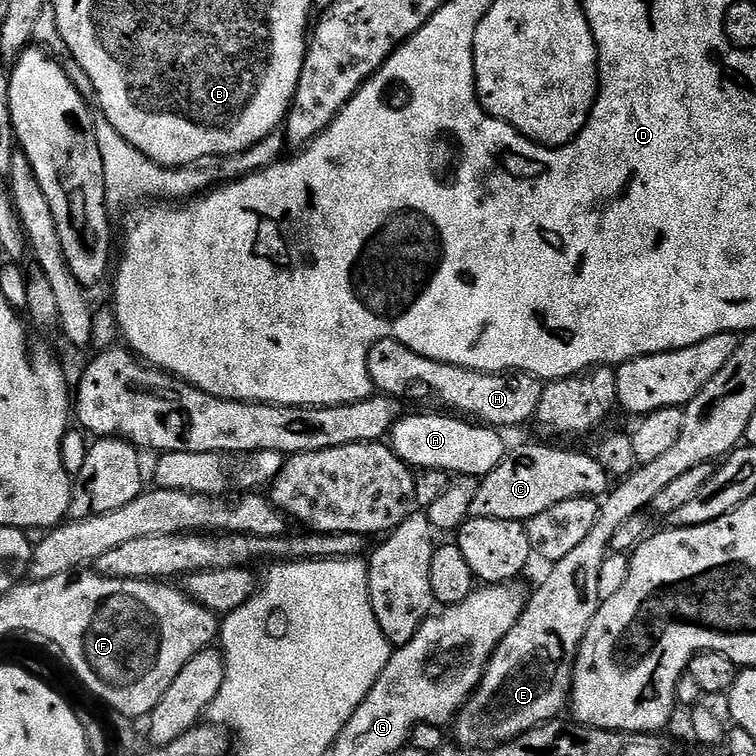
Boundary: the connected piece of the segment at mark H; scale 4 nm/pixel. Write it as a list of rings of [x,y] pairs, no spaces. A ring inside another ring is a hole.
[[[379,340],[370,346],[366,366],[370,370],[373,389],[379,395],[390,396],[393,400],[420,404],[423,400],[433,400],[441,404],[441,409],[452,414],[459,414],[464,418],[471,418],[489,428],[505,430],[504,428],[516,428],[519,424],[531,421],[538,410],[538,402],[542,402],[544,384],[537,376],[528,372],[475,372],[462,366],[454,366],[446,362],[438,362],[434,358],[426,358],[397,340]]]

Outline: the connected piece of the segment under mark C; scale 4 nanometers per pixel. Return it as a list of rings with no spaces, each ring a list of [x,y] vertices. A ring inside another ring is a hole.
[[[524,444],[513,452],[511,449],[504,461],[480,480],[474,506],[470,506],[470,517],[527,522],[534,518],[534,514],[542,514],[542,510],[558,506],[558,502],[579,496],[600,498],[609,488],[610,478],[595,455],[567,452],[564,448],[551,448],[548,444]]]

